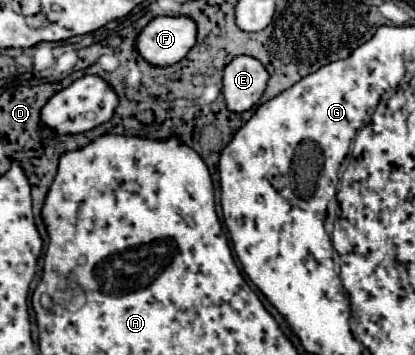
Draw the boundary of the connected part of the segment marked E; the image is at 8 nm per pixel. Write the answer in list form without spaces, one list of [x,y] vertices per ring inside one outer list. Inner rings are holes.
[[[249,55],[235,57],[223,69],[223,97],[229,111],[243,113],[257,105],[265,87],[269,73],[263,63]]]

